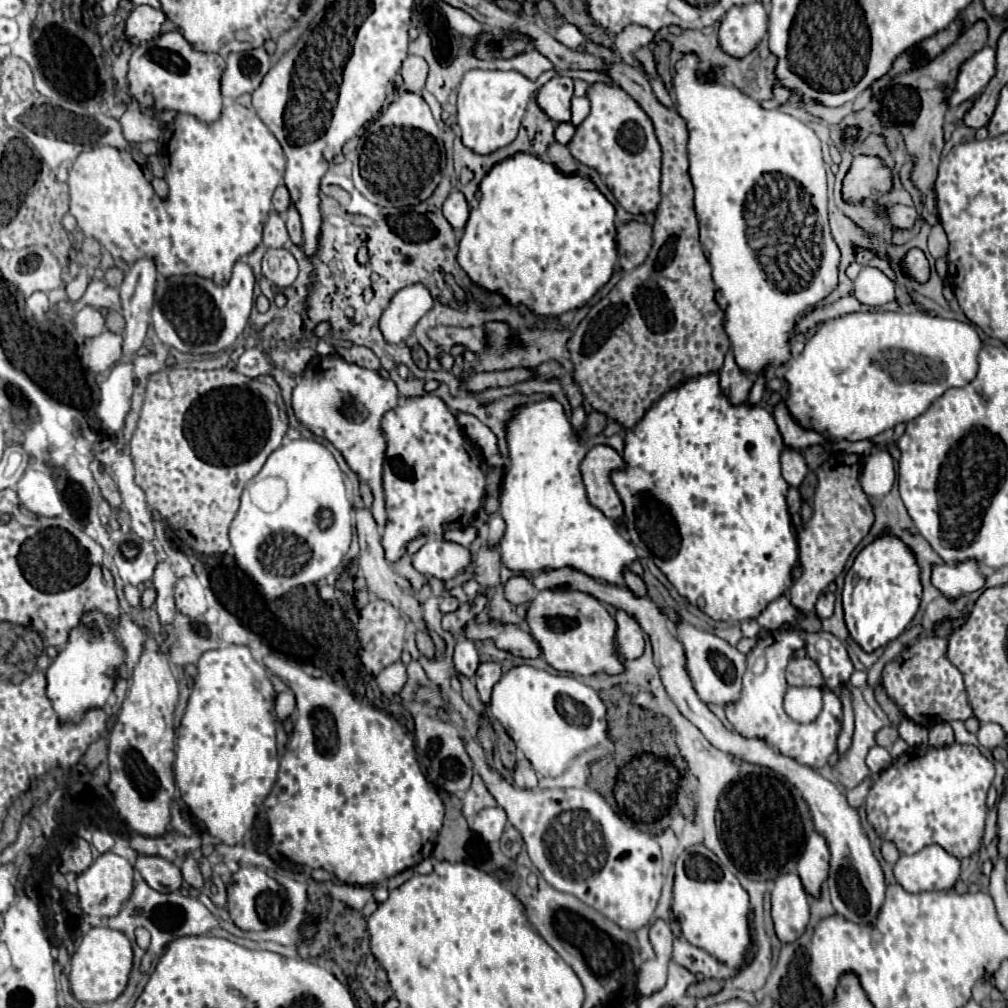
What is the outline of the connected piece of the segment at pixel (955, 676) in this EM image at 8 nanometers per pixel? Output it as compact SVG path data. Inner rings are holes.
M920 637L914 645L908 645L894 661L884 665L882 687L886 695L902 709L902 713L914 723L930 729L938 723L966 721L974 717L964 675L948 659L948 639L944 637Z

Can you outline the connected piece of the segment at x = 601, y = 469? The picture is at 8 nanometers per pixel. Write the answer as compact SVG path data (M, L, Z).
M596 445L594 449L590 449L580 465L588 501L610 519L622 515L620 497L610 483L610 471L620 467L624 467L622 457L606 445Z

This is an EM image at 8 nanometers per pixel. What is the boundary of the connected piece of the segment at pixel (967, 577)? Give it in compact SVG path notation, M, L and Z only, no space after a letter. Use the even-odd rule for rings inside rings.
M976 559L932 565L930 581L948 601L956 601L960 595L986 589L982 565Z

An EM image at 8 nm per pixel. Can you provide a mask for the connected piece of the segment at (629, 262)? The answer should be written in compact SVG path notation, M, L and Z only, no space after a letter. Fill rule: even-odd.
M630 221L618 227L616 235L618 245L618 261L624 271L632 271L642 265L652 249L652 227L648 223Z

